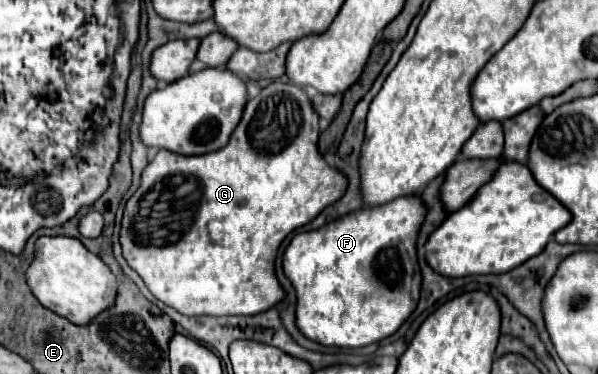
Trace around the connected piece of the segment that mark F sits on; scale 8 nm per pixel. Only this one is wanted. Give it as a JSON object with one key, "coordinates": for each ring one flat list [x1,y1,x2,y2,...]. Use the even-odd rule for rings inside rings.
{"coordinates":[[418,195,406,197,406,199,394,199,394,203,386,203,386,207,376,207,374,211,352,211,346,217,340,217,316,231,306,231,306,233,298,233,286,253,284,253,284,273,286,277,292,281,294,289,296,289,296,297,298,297,298,305,296,305,296,325,300,327,300,331,308,337,314,339,322,345,336,345,336,347,364,347,376,341,382,341,384,337,392,335,408,317,410,313,416,309,418,299,420,299,420,285,422,285,422,273,418,267,418,255,416,255,416,241,418,241,418,231,424,223,426,217,426,205]]}

